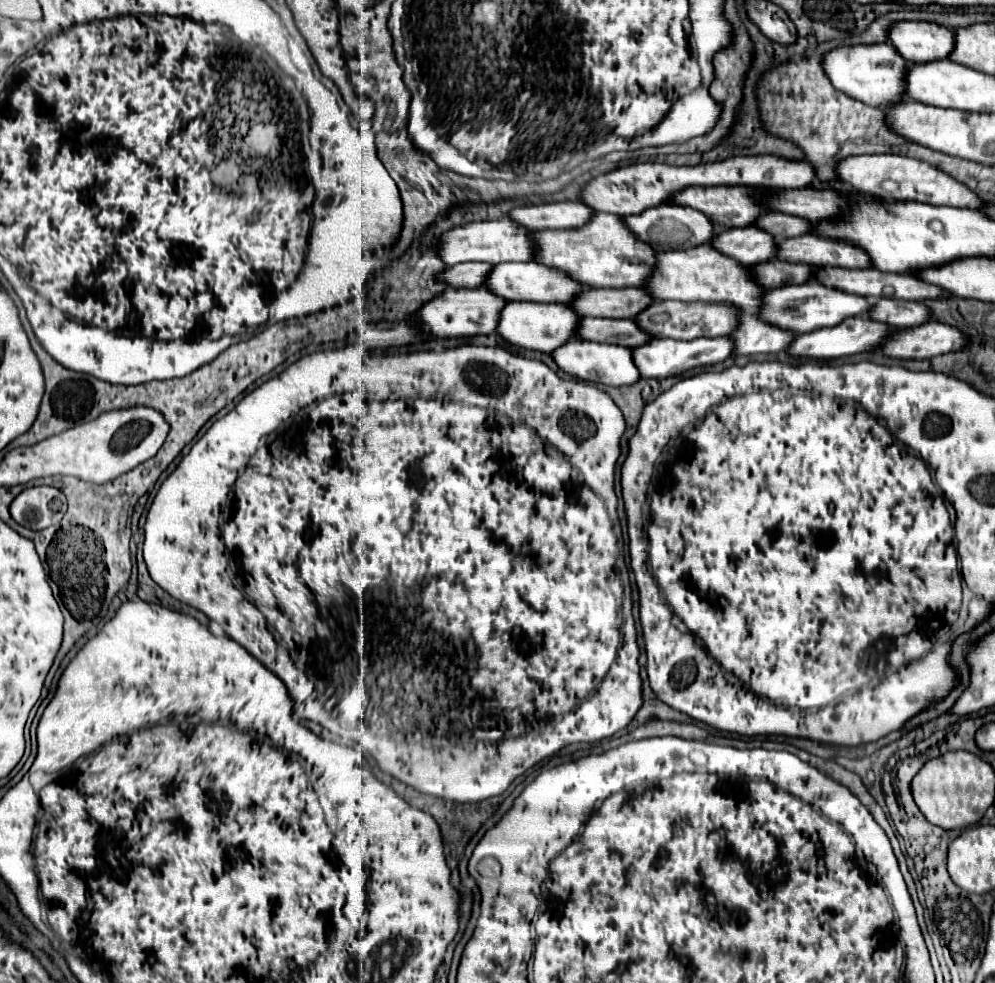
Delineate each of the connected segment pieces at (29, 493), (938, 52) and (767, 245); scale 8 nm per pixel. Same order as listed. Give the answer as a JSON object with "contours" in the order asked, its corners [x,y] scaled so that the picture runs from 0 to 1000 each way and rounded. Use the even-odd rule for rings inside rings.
{"contours":[[[[31,495],[21,499],[11,512],[11,526],[33,540],[41,540],[61,530],[65,522],[65,506],[55,495]],[[59,510],[55,518],[51,512]]],[[[908,21],[895,27],[893,40],[914,64],[952,60],[960,50],[960,34],[942,23]]],[[[759,229],[727,235],[715,245],[715,249],[721,249],[723,255],[729,255],[729,259],[753,270],[763,270],[781,261],[779,241]]]]}

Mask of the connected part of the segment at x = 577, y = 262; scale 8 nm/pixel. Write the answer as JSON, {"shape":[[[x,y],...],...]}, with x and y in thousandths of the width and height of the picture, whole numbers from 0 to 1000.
{"shape":[[[598,217],[584,233],[540,235],[536,243],[544,251],[544,263],[540,266],[566,274],[592,292],[646,292],[660,272],[660,255],[644,245],[622,219]]]}

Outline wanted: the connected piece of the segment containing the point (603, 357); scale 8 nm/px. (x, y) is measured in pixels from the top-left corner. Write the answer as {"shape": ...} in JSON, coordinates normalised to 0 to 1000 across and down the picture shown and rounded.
{"shape":[[[576,345],[576,349],[568,349],[568,353],[562,353],[560,357],[556,357],[554,363],[562,371],[562,375],[566,375],[570,381],[576,381],[576,384],[588,386],[588,388],[596,388],[596,390],[626,394],[626,392],[636,392],[636,390],[640,390],[640,386],[644,386],[642,375],[636,367],[636,357],[630,353],[624,353],[624,351]]]}

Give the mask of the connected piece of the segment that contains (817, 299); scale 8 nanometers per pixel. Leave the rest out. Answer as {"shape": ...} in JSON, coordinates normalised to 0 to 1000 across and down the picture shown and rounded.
{"shape":[[[813,286],[807,290],[789,290],[781,294],[773,294],[773,300],[769,302],[767,320],[773,325],[773,329],[781,329],[781,333],[791,333],[801,339],[815,339],[827,333],[837,333],[851,322],[867,322],[873,320],[875,308],[871,302],[849,298],[839,292],[829,292],[821,286]]]}

